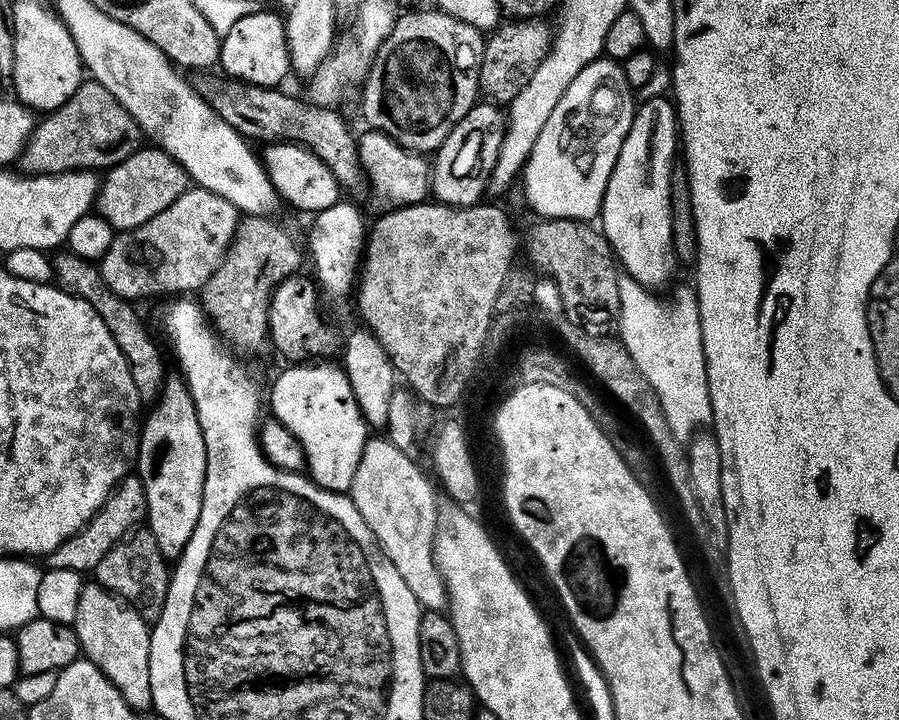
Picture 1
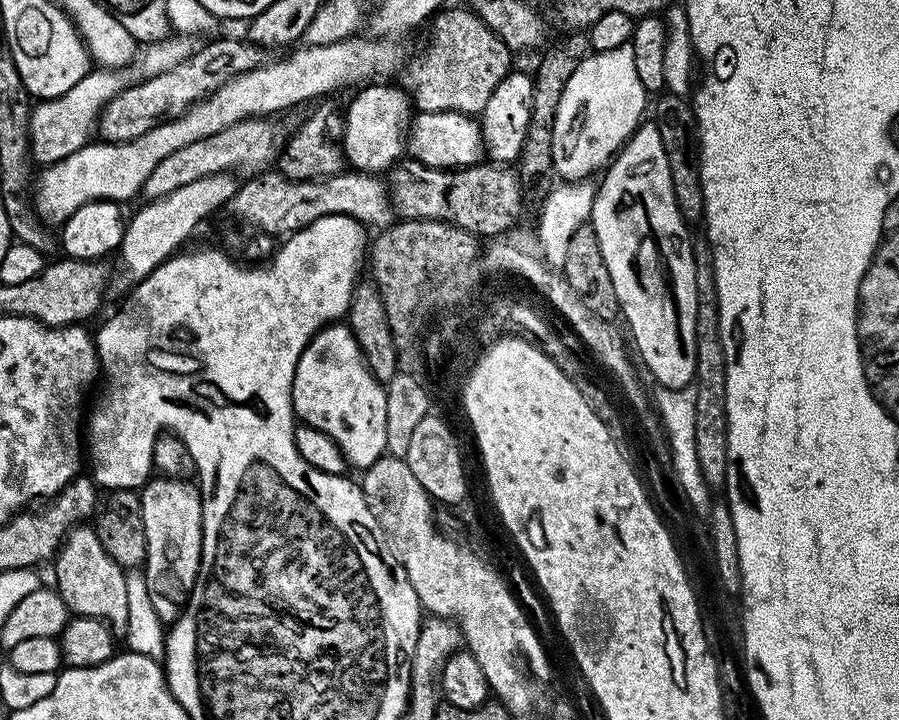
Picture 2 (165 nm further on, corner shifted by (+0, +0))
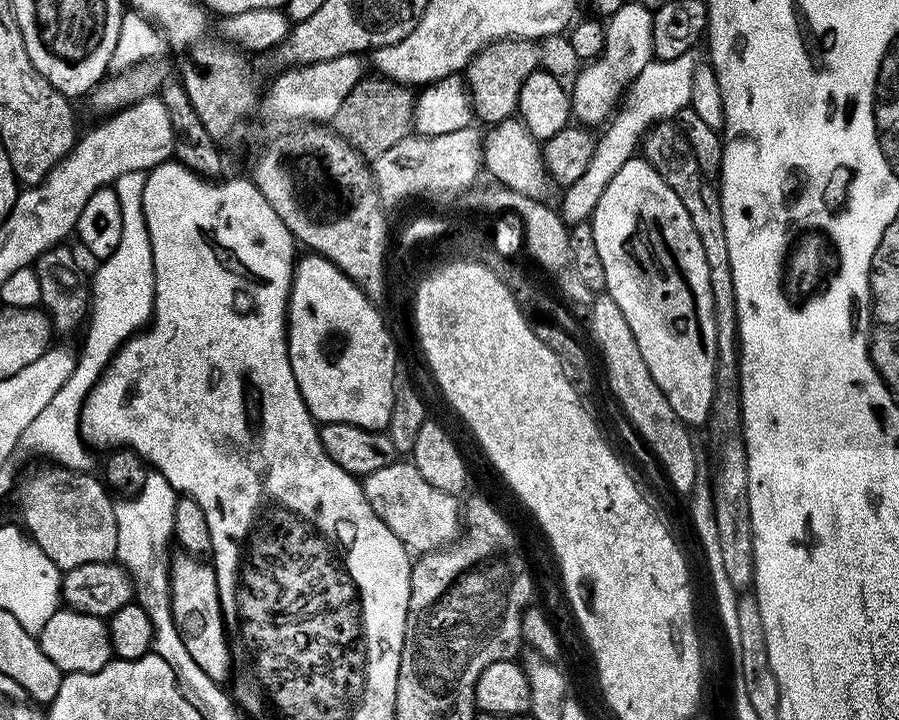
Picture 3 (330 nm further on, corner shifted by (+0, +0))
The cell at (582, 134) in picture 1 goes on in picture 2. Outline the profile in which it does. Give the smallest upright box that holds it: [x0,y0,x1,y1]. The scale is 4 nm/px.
[550,43,646,182]

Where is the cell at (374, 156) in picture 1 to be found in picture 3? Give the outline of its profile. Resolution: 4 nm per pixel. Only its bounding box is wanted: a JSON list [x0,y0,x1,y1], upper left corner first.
[482,118,553,200]

